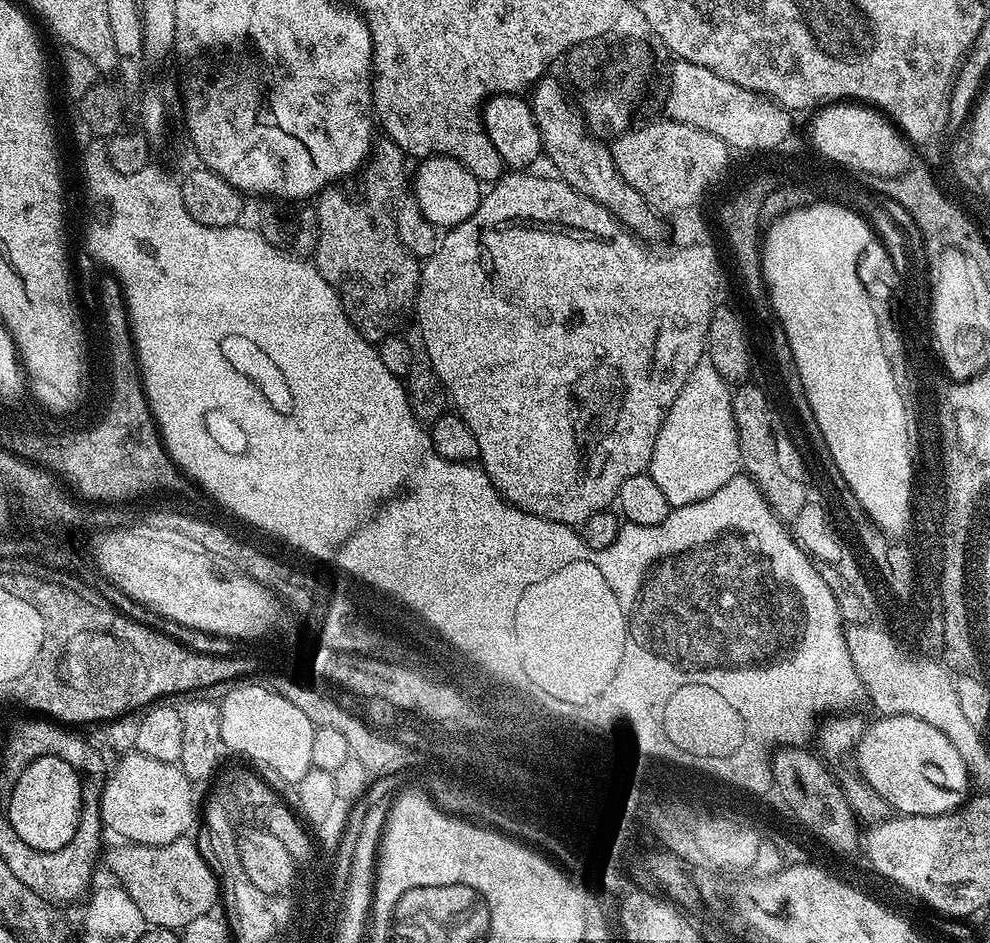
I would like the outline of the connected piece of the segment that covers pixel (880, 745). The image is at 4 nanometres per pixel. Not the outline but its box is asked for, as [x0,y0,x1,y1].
[855,716,970,816]

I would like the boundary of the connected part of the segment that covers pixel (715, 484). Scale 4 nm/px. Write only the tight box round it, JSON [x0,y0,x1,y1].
[647,362,740,508]

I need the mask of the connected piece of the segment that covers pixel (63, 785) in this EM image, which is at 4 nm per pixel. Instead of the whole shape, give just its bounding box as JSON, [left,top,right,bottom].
[8,756,81,852]

